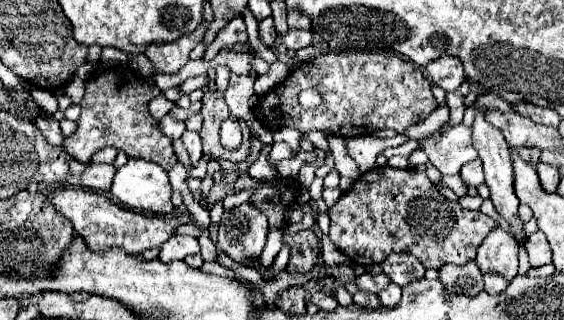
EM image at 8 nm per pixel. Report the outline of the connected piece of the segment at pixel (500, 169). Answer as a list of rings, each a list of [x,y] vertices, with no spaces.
[[[481,109],[477,111],[475,115],[475,123],[473,123],[473,147],[477,149],[481,161],[483,161],[483,171],[485,171],[485,183],[491,191],[491,201],[495,205],[495,209],[511,223],[513,231],[519,233],[523,237],[523,241],[527,239],[523,235],[523,225],[521,221],[517,221],[517,207],[519,207],[519,199],[513,191],[513,165],[511,165],[511,155],[509,155],[509,145],[505,143],[505,137],[503,133],[493,127],[489,121],[485,121],[485,113],[487,109]]]

